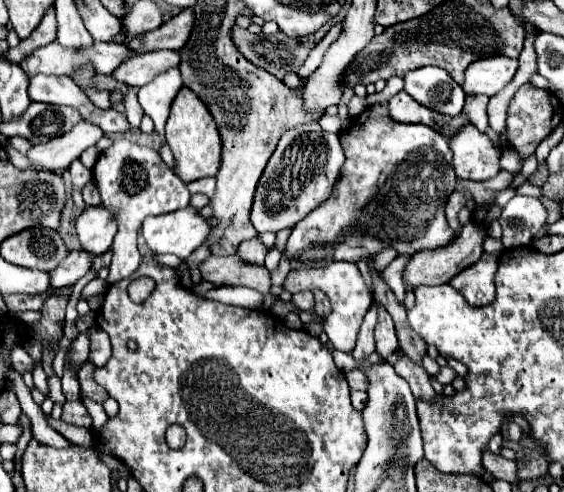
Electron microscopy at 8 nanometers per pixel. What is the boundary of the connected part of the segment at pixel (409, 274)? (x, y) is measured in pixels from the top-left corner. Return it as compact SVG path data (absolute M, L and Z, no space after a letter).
M468 223L462 227L462 231L458 233L458 237L442 247L442 249L434 249L434 251L420 251L418 255L412 255L408 265L404 267L402 273L402 281L406 287L420 287L420 285L442 285L448 283L454 275L458 275L462 269L470 267L474 261L480 259L482 255L482 241L484 241L484 231L480 227L476 227L474 223Z

